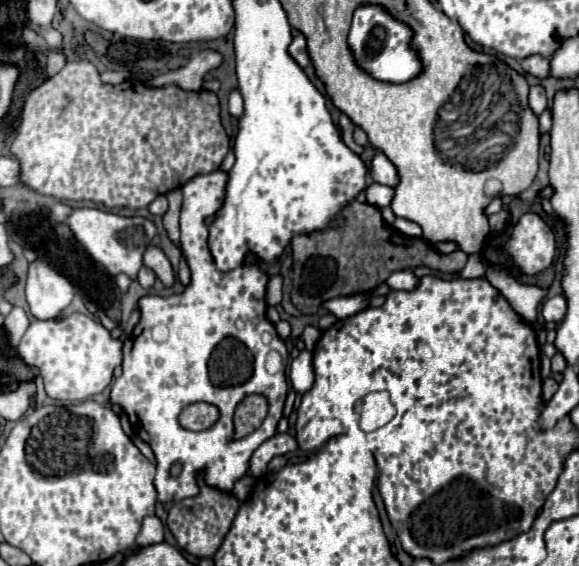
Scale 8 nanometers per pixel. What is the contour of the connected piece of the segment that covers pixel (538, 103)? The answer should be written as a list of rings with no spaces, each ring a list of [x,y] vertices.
[[[541,84],[531,86],[531,94],[529,94],[529,106],[533,108],[533,112],[539,116],[545,108],[547,108],[547,94],[545,88]]]

